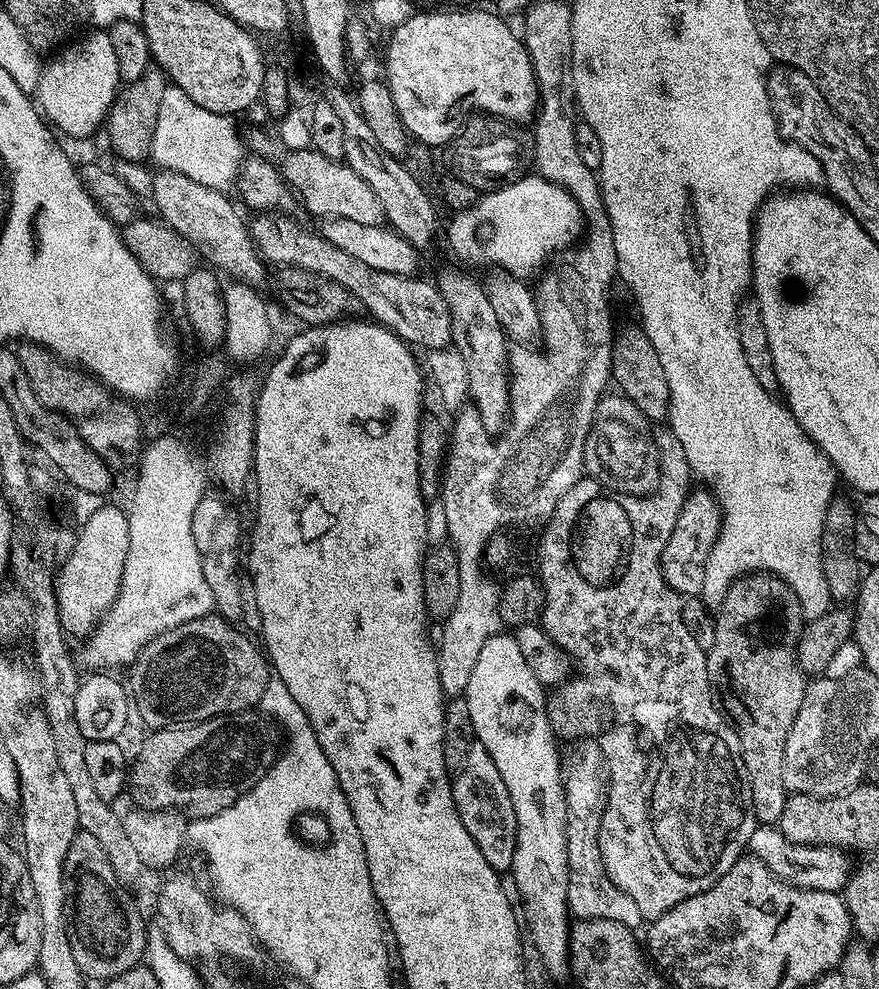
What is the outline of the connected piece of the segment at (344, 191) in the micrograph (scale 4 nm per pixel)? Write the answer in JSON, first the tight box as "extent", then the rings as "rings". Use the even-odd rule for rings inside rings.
{"extent":[282,147,384,224],"rings":[[[311,147],[289,151],[284,164],[282,163],[282,175],[289,189],[304,203],[308,212],[313,212],[319,218],[331,218],[341,216],[350,218],[354,222],[366,222],[367,224],[380,224],[384,215],[374,190],[362,178],[339,159],[331,160],[320,152],[312,152]]]}

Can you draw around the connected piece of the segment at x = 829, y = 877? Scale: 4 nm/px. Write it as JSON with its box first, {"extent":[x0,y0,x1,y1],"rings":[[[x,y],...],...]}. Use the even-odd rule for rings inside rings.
{"extent":[748,825,852,892],"rings":[[[757,825],[748,840],[751,855],[763,860],[768,869],[793,887],[814,889],[819,892],[843,891],[851,879],[852,861],[849,853],[830,844],[798,844],[790,842],[775,825]]]}

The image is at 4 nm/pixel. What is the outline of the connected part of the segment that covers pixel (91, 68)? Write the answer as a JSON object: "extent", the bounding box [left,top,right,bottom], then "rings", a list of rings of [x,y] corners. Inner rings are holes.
{"extent":[34,30,122,136],"rings":[[[92,30],[89,36],[75,40],[61,47],[55,53],[57,56],[49,64],[47,61],[41,67],[34,96],[45,121],[57,133],[65,132],[68,136],[92,136],[96,127],[99,124],[101,127],[107,121],[108,111],[116,101],[122,81],[118,74],[114,45],[111,44],[107,31]]]}

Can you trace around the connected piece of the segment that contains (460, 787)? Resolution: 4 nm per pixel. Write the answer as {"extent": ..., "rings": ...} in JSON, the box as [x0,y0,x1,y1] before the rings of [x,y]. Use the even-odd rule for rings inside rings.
{"extent":[452,743,518,874],"rings":[[[473,743],[466,754],[464,764],[455,773],[452,780],[452,797],[458,818],[466,830],[470,830],[470,838],[482,850],[482,858],[494,869],[504,874],[511,869],[514,862],[514,850],[518,838],[518,822],[514,818],[514,802],[510,802],[510,790],[506,790],[506,782],[502,782],[502,774],[498,774],[498,766],[494,766],[494,758],[480,743]]]}

